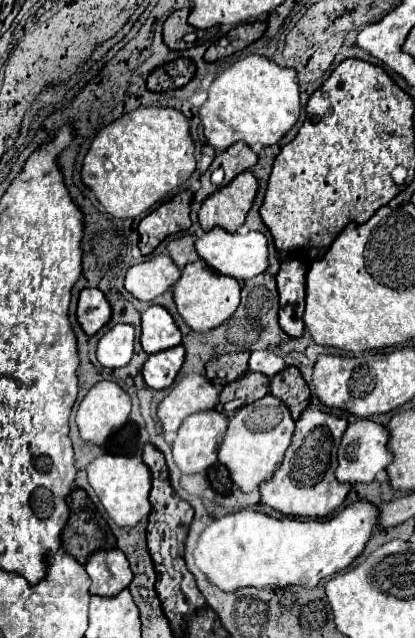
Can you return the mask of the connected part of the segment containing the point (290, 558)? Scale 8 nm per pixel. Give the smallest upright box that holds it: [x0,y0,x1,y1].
[194,502,378,592]

